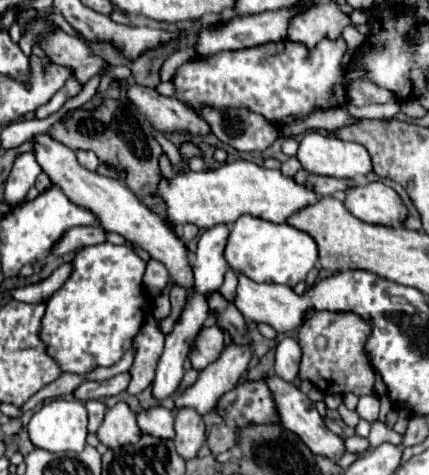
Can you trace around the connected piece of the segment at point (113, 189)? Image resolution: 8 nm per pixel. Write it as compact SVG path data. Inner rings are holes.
M38 133L30 141L34 147L32 153L38 165L42 167L42 171L48 173L50 181L58 185L64 191L64 195L72 199L72 203L84 207L86 211L92 211L106 231L114 231L122 235L126 241L148 251L152 259L164 263L174 283L186 289L192 287L192 267L188 261L184 241L156 213L152 213L144 203L140 203L140 199L122 181L84 169L76 161L76 153L70 147L64 147L64 143L56 143L56 139L52 139L48 133Z

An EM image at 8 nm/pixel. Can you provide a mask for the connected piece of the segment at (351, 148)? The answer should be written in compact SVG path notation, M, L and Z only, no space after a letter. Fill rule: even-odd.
M314 131L302 137L296 157L314 175L354 179L372 171L372 159L364 145Z

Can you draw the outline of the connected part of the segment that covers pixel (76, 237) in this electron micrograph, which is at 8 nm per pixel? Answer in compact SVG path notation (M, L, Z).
M72 227L60 237L60 243L56 243L56 247L52 247L52 255L66 255L80 247L98 245L104 241L106 241L104 229L100 229L100 227Z

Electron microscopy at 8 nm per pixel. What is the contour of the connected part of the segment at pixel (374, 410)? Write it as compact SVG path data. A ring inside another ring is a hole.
M358 405L356 413L360 415L360 419L374 423L378 419L378 405Z

